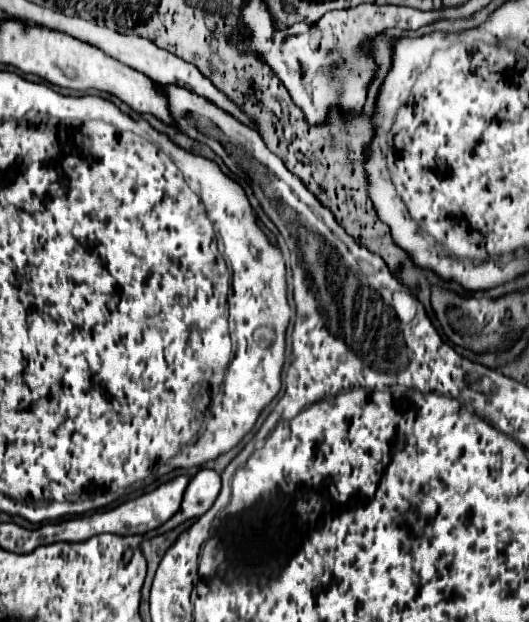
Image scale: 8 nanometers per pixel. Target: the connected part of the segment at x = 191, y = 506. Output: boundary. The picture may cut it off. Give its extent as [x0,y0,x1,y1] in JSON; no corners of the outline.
[150,469,220,535]

